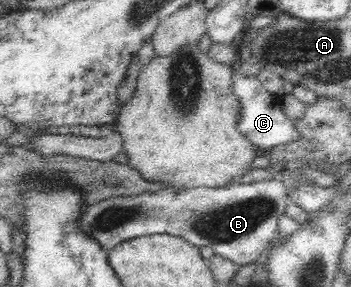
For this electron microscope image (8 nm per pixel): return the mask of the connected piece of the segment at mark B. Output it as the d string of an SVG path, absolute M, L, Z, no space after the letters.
M279 177L249 184L231 182L220 188L194 187L176 190L166 187L134 196L107 198L88 205L84 209L84 214L80 216L78 225L80 229L88 231L90 237L94 237L108 252L120 242L140 235L169 234L183 238L198 248L204 246L211 248L214 255L227 258L234 264L242 266L255 262L267 250L268 244L278 233L278 220L282 214L285 214L289 201L286 185Z

